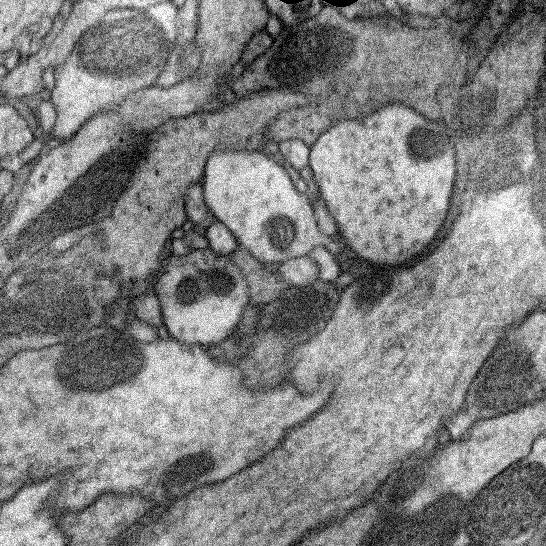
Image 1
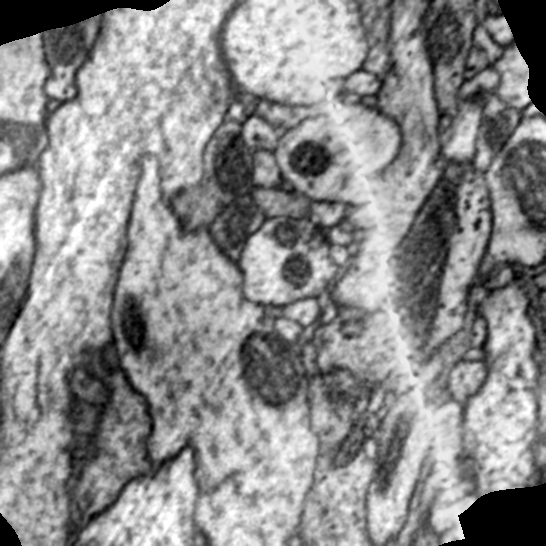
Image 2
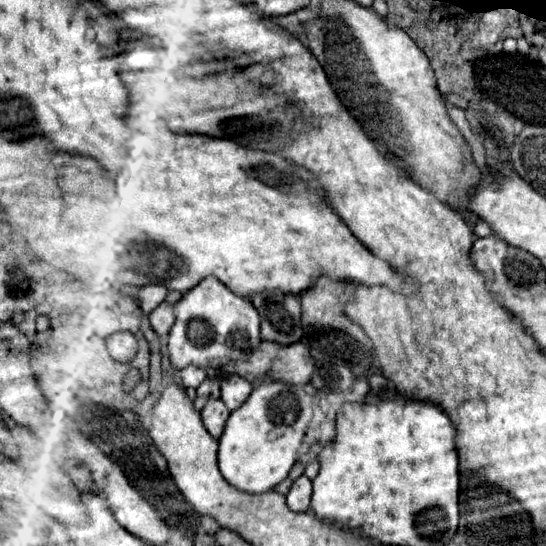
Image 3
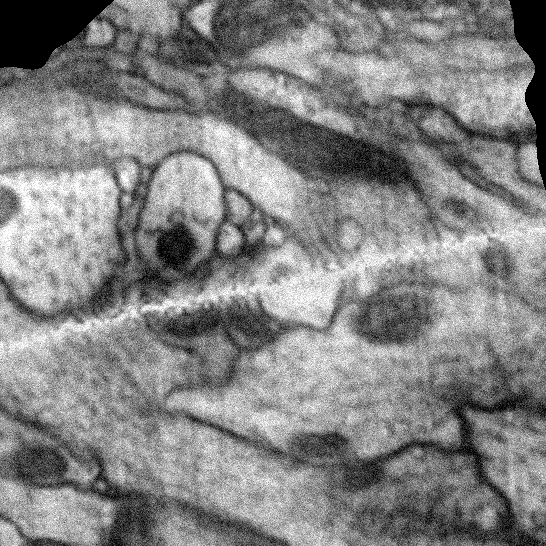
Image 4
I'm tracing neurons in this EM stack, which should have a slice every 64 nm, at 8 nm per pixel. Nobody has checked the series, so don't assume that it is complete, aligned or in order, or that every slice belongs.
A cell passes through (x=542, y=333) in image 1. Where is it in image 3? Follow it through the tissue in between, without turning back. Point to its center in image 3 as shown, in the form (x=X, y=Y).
(x=515, y=279)

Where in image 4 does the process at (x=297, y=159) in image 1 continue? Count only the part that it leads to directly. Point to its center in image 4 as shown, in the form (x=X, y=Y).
(x=127, y=170)

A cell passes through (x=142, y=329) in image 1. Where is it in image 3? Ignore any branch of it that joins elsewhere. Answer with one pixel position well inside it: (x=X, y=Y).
(x=149, y=296)

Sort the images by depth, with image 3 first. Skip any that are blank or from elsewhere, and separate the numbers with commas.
3, 4, 2, 1

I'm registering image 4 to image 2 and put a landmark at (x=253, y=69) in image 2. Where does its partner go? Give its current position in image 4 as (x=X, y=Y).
(x=76, y=289)

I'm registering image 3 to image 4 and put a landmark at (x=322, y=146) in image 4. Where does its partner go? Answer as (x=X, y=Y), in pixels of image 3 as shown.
(x=111, y=436)

